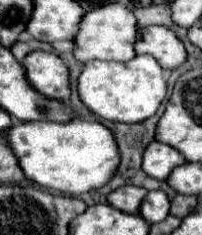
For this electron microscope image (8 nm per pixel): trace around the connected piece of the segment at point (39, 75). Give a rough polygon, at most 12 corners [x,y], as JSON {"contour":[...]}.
{"contour":[[54,53],[22,61],[28,83],[44,97],[68,101],[68,67]]}

